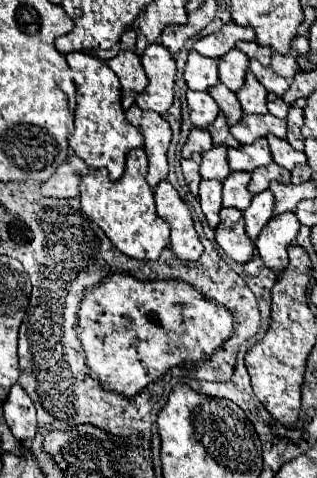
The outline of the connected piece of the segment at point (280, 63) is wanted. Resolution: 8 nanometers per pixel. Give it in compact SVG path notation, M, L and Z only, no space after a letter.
M272 53L272 69L280 75L280 77L284 77L284 79L292 79L298 71L300 71L300 67L298 67L298 63L296 63L296 57L292 55L292 53L288 53L288 55L280 55L280 53Z

